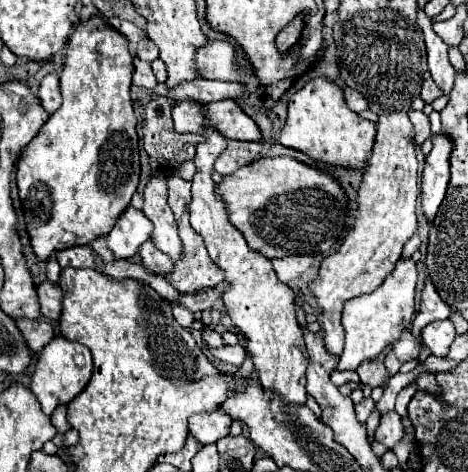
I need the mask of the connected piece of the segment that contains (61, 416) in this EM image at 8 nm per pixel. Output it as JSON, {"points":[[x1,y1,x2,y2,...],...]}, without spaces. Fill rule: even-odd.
{"points":[[59,405,59,407,53,411,51,423,53,423,53,425,57,427,57,431,61,431,61,433,65,433,65,431,71,429,71,425,67,423,67,405]]}

